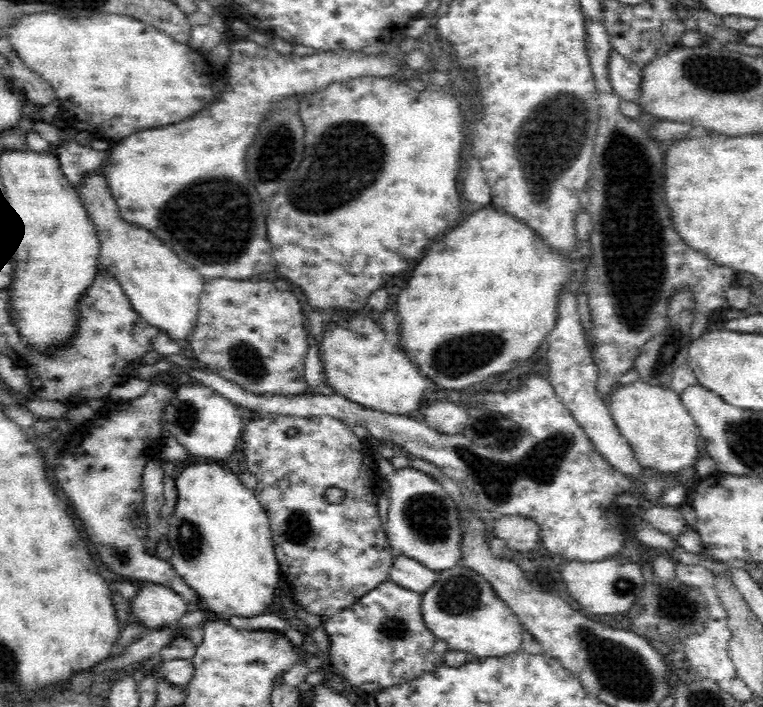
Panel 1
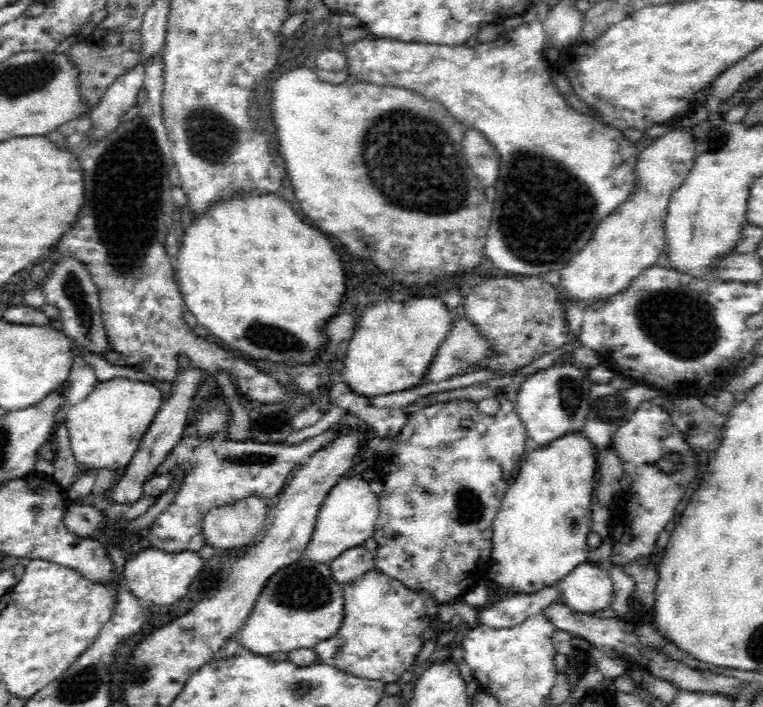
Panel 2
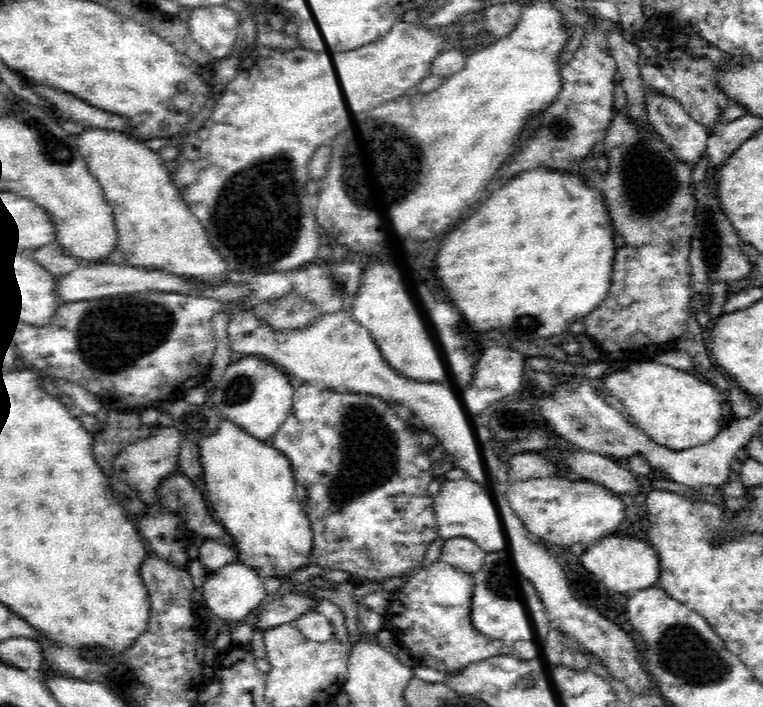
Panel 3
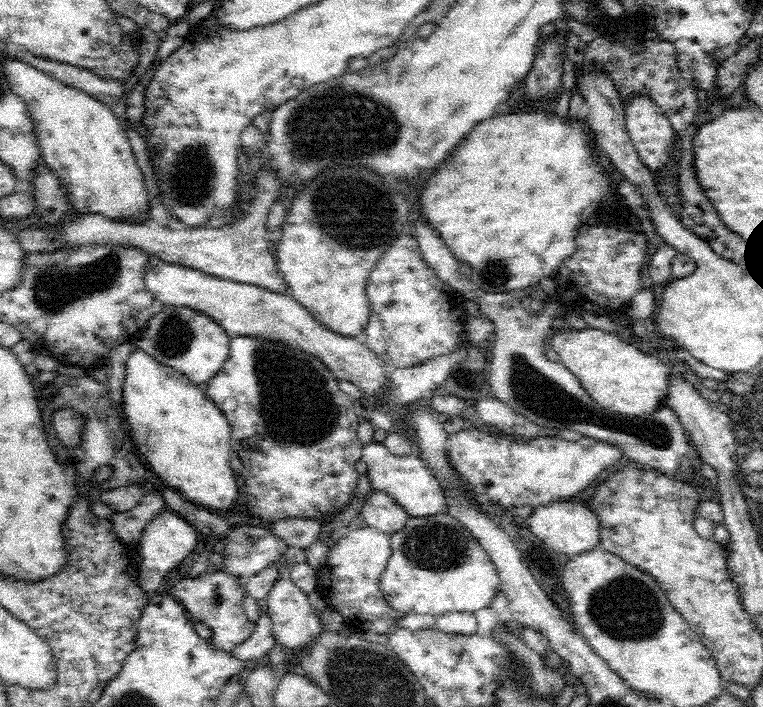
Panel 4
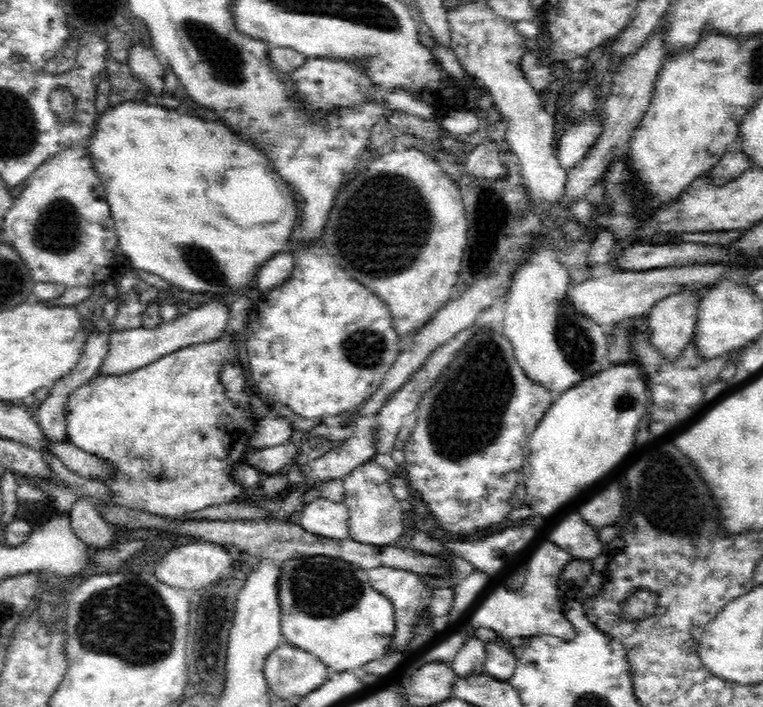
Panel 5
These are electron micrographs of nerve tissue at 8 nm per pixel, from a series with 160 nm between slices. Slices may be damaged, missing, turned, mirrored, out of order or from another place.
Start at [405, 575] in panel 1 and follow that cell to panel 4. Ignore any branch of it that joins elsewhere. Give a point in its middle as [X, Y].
[381, 512]

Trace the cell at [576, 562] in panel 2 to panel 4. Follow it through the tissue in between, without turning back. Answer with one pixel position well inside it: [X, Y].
[186, 440]

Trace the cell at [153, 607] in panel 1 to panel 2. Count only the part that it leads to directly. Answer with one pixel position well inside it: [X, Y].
[587, 589]

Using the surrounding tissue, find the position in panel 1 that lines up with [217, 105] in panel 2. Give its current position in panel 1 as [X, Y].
[545, 105]

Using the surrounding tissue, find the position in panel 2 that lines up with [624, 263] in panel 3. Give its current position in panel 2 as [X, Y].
[152, 268]

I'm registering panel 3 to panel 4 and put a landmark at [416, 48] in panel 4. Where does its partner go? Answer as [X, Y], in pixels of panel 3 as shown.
[455, 84]

